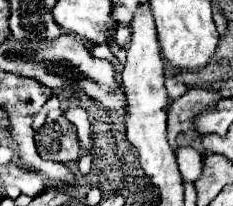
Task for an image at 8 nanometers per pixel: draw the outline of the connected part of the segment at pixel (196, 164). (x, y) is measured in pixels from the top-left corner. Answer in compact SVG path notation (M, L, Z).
M179 147L175 149L175 155L177 155L177 165L183 175L183 181L195 181L201 175L203 155L191 147Z

